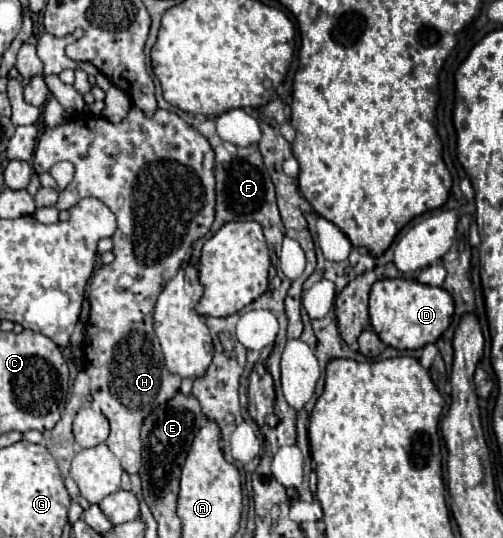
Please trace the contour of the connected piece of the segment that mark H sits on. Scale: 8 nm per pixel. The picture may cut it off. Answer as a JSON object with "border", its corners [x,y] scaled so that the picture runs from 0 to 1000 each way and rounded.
{"border":[[[262,197],[254,216],[239,230],[219,230],[203,216],[163,212],[155,219],[131,223],[107,242],[87,242],[72,283],[68,316],[74,323],[95,320],[117,301],[135,297],[147,305],[147,335],[115,361],[111,387],[135,390],[171,364],[207,375],[235,409],[227,446],[227,487],[203,494],[179,528],[179,610],[171,610],[171,628],[163,636],[167,651],[167,691],[179,699],[179,732],[187,747],[199,751],[203,770],[219,784],[219,810],[211,818],[215,833],[239,851],[254,881],[278,870],[278,792],[294,766],[342,740],[358,706],[354,695],[338,695],[322,673],[322,651],[302,610],[302,576],[314,546],[330,524],[354,506],[354,498],[378,480],[382,454],[410,439],[425,413],[425,283],[406,253],[398,253],[382,234],[374,234],[358,216],[338,204],[314,201],[302,216],[282,212],[274,197]]]}

